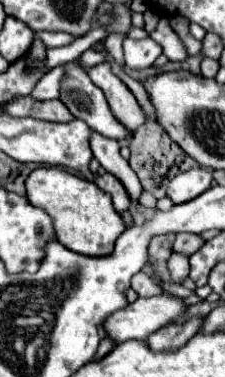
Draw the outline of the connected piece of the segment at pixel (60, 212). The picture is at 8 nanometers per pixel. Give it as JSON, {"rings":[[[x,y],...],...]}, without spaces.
{"rings":[[[39,167],[29,175],[25,187],[27,199],[53,217],[57,241],[69,251],[89,257],[109,255],[113,251],[115,239],[125,231],[125,223],[113,209],[111,197],[91,181],[75,177],[59,167]]]}

